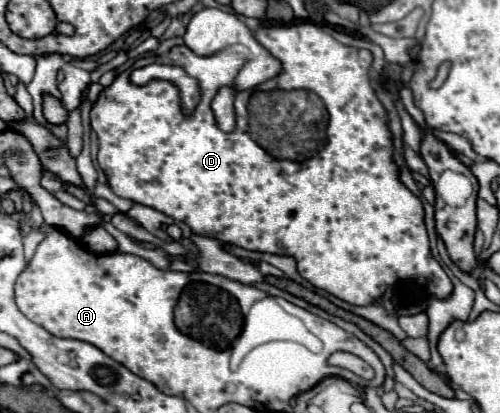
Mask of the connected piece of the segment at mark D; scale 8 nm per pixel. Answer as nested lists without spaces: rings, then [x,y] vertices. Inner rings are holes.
[[[299,23],[291,27],[261,27],[255,37],[265,45],[265,49],[269,49],[273,57],[281,59],[283,63],[283,71],[263,83],[259,89],[307,89],[323,99],[329,113],[325,149],[301,165],[287,159],[275,159],[251,139],[247,127],[247,101],[237,99],[237,127],[231,133],[223,133],[217,127],[209,105],[217,89],[223,85],[235,85],[235,77],[243,65],[243,55],[221,49],[213,55],[197,57],[189,47],[181,45],[173,47],[165,55],[153,55],[135,61],[99,93],[91,107],[91,129],[97,133],[99,146],[98,164],[107,175],[113,193],[163,211],[165,215],[187,223],[197,235],[239,245],[249,251],[293,255],[303,279],[351,305],[369,305],[381,299],[385,287],[397,287],[397,291],[411,301],[449,297],[453,285],[443,267],[431,259],[429,237],[423,223],[423,205],[413,193],[409,193],[409,189],[405,189],[405,185],[401,185],[397,165],[391,159],[393,143],[387,129],[387,113],[373,93],[367,77],[373,61],[371,53],[365,49],[345,47],[311,23]],[[159,61],[165,65],[177,65],[185,69],[189,77],[197,79],[201,101],[191,117],[185,115],[179,89],[171,81],[149,81],[141,87],[129,81],[133,69]]]

